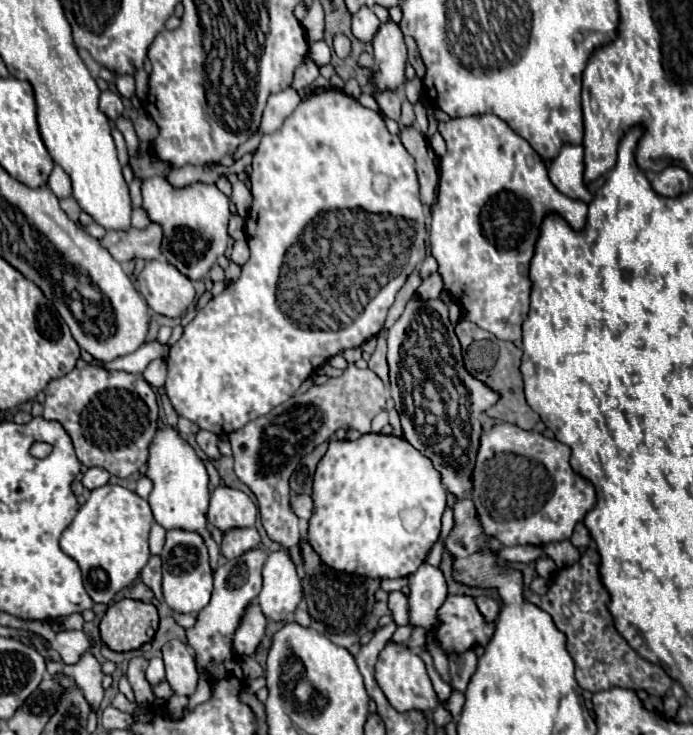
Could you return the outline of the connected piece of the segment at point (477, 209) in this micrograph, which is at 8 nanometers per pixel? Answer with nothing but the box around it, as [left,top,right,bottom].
[431,114,587,340]

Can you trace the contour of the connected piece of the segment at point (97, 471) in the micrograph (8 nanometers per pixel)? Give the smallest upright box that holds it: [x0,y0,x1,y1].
[81,468,109,490]

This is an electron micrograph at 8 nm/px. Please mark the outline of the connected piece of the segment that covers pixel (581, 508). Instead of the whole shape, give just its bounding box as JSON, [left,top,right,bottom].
[471,422,597,546]

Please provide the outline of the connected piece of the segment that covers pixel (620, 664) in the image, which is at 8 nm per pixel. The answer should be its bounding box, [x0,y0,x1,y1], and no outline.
[527,546,673,696]

